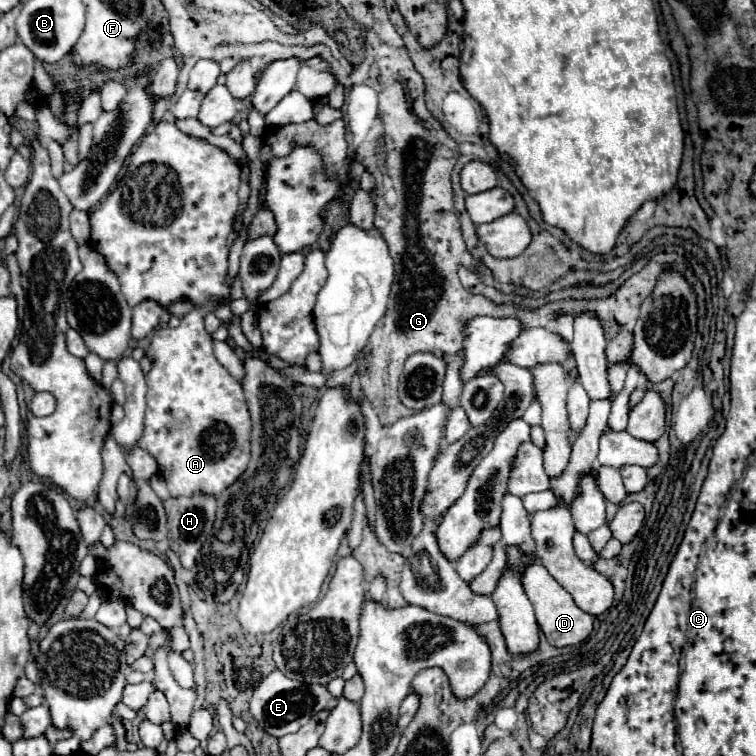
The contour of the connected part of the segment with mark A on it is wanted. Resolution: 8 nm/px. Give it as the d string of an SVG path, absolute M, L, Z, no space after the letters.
M215 298L195 306L177 328L159 328L147 348L153 368L147 374L147 410L139 448L157 460L171 496L187 496L195 490L219 496L245 472L251 456L251 420L243 388L213 356L213 338L203 326L203 318L215 308Z

